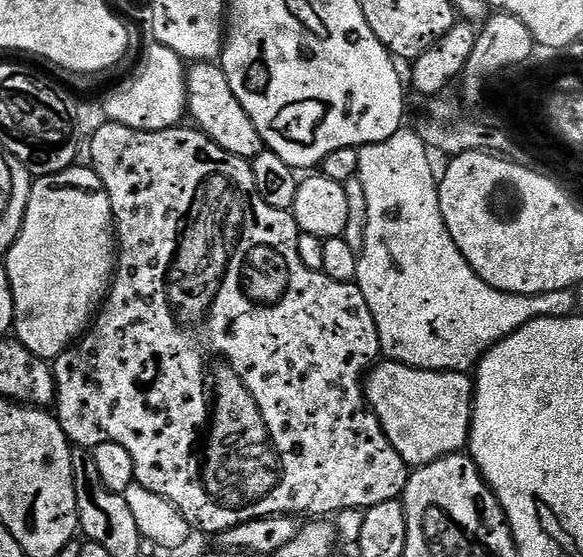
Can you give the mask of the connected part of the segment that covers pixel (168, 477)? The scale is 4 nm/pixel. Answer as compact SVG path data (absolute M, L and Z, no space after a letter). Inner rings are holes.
M106 121L103 124L103 127L95 129L94 136L90 139L91 161L89 160L89 162L92 164L93 171L100 177L100 181L106 186L106 192L112 205L116 228L116 270L110 284L110 290L96 318L93 320L92 326L77 340L76 345L70 346L64 354L58 356L52 363L58 424L70 438L71 444L77 445L79 448L89 449L99 447L105 443L124 445L124 449L128 449L128 453L132 453L134 482L139 483L144 489L164 497L172 505L176 505L178 512L190 522L191 528L198 530L199 527L200 530L207 531L211 537L217 537L223 531L240 525L244 521L267 519L270 515L334 517L330 515L336 514L337 511L358 511L357 513L362 513L365 512L367 507L375 507L384 501L401 499L406 482L410 479L411 468L407 467L405 461L400 457L400 453L396 453L396 449L392 449L392 445L388 441L380 421L374 416L369 403L366 401L364 376L379 362L382 346L380 345L380 337L376 329L376 321L372 317L372 309L368 309L368 301L364 301L364 293L358 287L357 282L341 283L340 281L332 281L332 277L328 277L323 271L308 269L308 265L304 265L304 261L300 261L300 253L298 252L298 236L300 232L293 214L290 211L272 209L272 205L268 205L268 201L264 201L264 197L260 197L260 193L256 193L256 181L254 180L250 163L247 160L236 157L232 153L228 153L224 149L220 149L220 145L216 145L216 141L212 141L202 131L190 125L169 127L163 131L137 131L128 125L120 125L119 123Z

